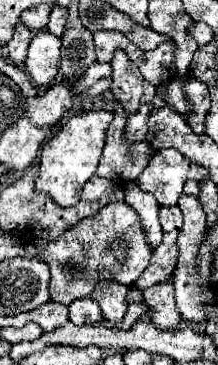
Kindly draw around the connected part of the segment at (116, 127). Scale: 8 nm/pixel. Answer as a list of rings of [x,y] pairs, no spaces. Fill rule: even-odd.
[[[117,105],[113,115],[115,117],[107,129],[107,141],[101,163],[97,167],[97,175],[111,179],[113,183],[121,183],[121,179],[135,181],[149,163],[149,143],[143,141],[139,145],[127,145],[123,137],[127,119],[123,107]]]

